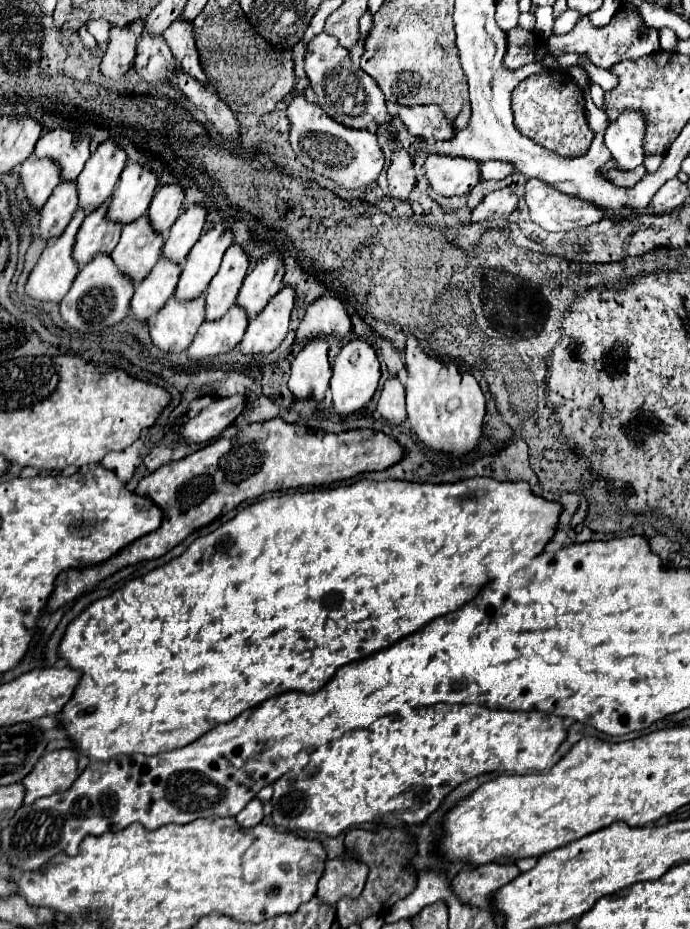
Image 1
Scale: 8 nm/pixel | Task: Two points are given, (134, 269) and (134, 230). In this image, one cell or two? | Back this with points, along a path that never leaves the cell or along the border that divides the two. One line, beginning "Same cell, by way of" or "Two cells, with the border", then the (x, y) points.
Same cell, by way of (133, 252)

